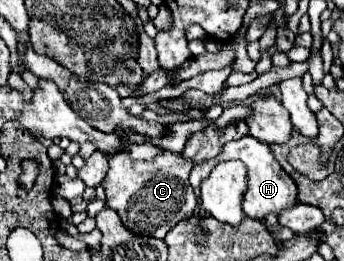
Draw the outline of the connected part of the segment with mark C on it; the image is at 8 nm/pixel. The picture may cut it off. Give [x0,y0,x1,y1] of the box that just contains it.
[102,151,194,239]

